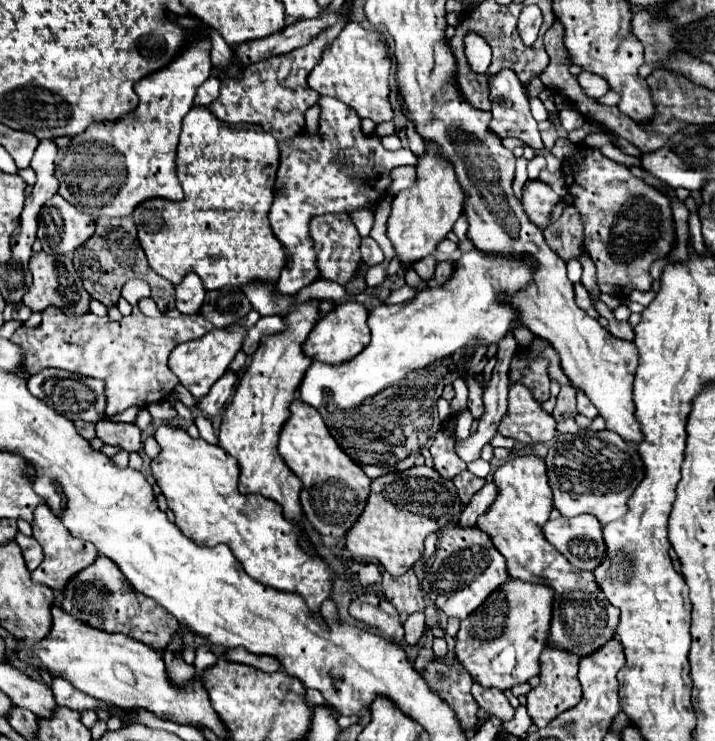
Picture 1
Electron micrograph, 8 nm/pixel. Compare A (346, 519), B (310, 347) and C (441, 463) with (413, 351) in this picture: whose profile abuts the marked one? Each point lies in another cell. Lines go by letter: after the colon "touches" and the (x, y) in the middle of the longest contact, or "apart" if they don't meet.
A: touches (334, 438)
B: touches (353, 356)
C: touches (433, 440)

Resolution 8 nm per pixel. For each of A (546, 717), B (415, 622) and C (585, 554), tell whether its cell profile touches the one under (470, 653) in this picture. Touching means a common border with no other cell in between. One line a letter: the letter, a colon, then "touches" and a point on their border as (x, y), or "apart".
A: touches (538, 659)
B: apart
C: apart

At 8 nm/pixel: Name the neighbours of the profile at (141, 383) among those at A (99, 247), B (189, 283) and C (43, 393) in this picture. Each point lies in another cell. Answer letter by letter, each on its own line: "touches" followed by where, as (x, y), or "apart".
A: touches (142, 280)
B: touches (190, 314)
C: touches (80, 374)

